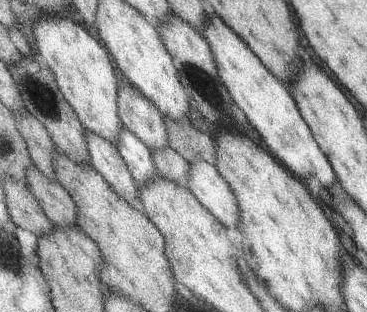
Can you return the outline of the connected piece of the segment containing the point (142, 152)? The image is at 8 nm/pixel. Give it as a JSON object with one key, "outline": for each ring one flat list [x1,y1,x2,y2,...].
{"outline":[[121,127,117,136,116,148,138,186,154,180,157,173,150,149,136,135]]}

